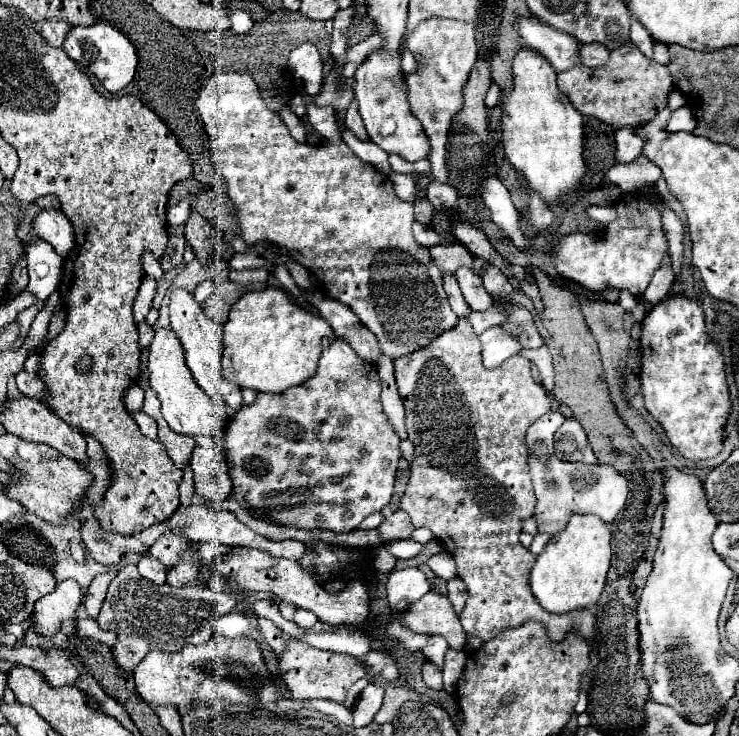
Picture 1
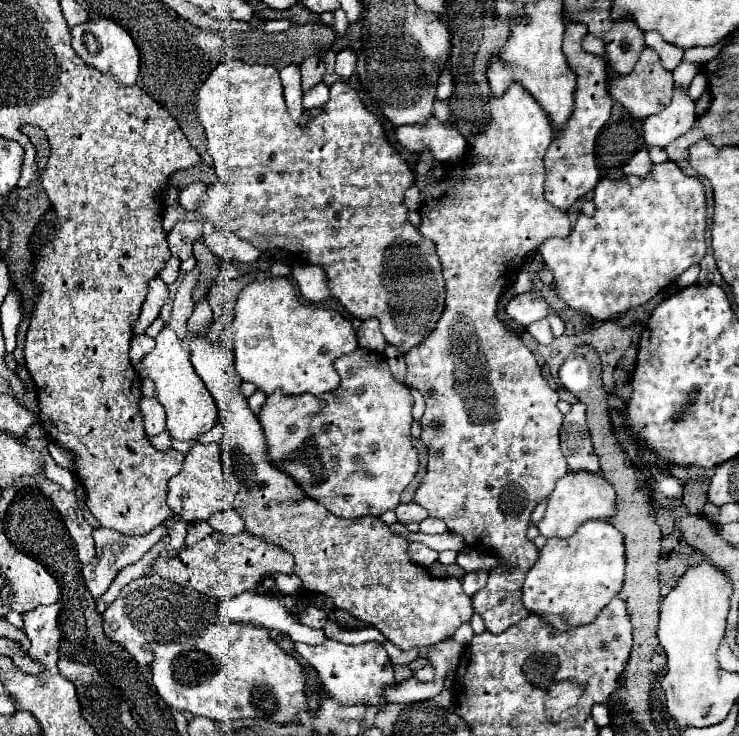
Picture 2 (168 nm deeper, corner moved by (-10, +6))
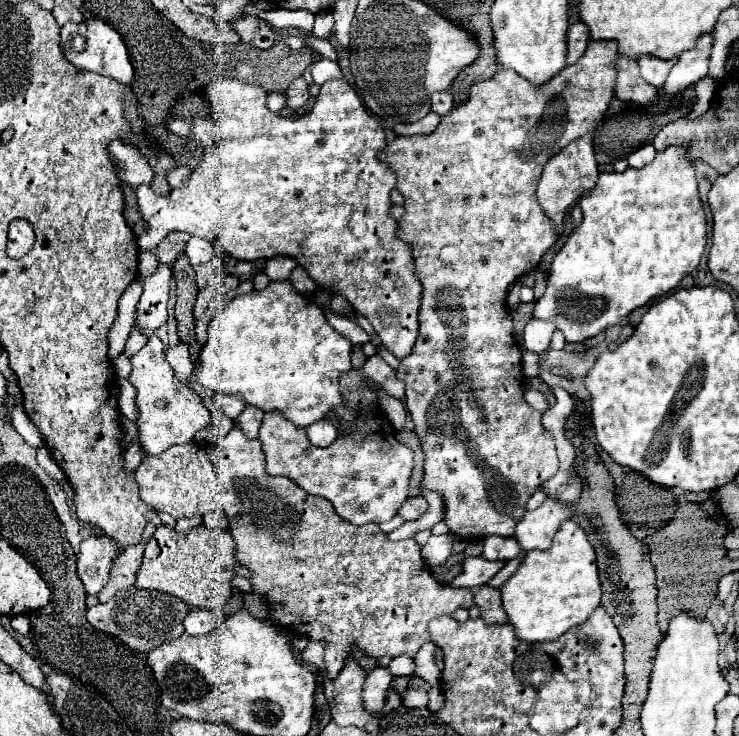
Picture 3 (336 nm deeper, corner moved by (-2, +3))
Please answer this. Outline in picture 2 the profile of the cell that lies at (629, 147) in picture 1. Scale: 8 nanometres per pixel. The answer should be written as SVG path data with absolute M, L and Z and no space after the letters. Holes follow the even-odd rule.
M675 86L673 100L659 114L643 120L643 136L647 144L667 146L675 138L683 136L695 124L695 102L685 88Z

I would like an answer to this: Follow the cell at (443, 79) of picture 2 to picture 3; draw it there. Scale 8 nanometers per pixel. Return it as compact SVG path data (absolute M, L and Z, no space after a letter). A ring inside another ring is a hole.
M443 91L443 93L433 93L431 95L431 109L437 113L437 115L445 115L447 111L451 111L453 107L453 97L449 91Z

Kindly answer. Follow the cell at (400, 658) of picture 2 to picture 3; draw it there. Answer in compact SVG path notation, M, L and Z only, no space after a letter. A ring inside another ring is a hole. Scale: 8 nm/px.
M377 667L377 669L373 669L373 671L367 675L365 691L363 691L365 709L367 709L367 711L377 713L377 711L385 705L391 679L393 679L393 675L391 675L391 671L389 671L387 667Z

